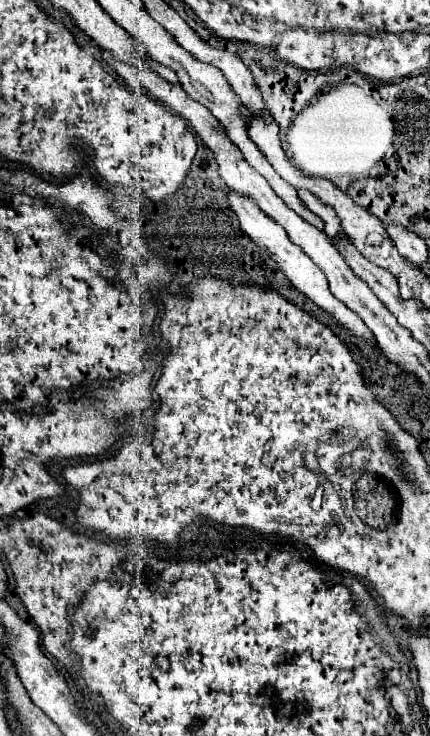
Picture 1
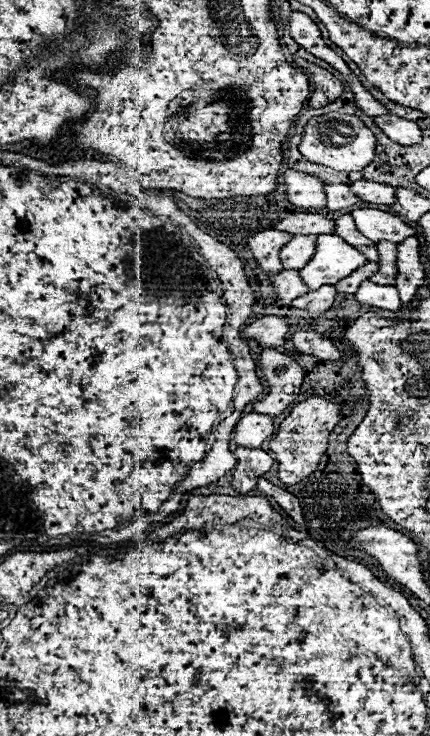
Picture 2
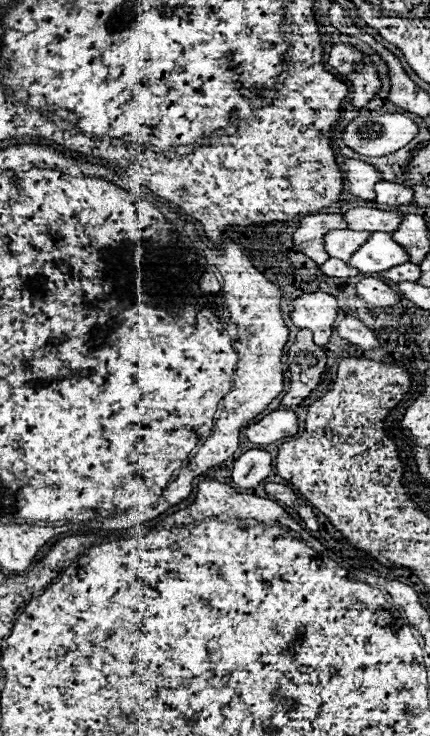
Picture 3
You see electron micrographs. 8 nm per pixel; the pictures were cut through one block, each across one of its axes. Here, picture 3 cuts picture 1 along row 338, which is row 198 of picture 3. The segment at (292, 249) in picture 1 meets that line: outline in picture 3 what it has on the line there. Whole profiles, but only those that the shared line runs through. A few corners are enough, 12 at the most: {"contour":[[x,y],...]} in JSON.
{"contour":[[362,160],[344,162],[350,192],[374,200],[382,180],[376,166]]}

